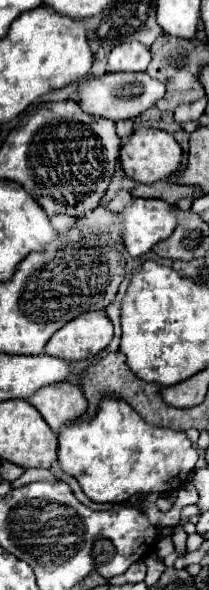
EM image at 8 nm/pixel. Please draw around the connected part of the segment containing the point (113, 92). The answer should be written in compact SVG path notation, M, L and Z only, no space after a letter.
M119 72L105 74L101 78L85 80L79 84L79 102L85 112L93 116L103 116L109 120L133 120L141 112L155 106L165 96L165 84L151 78L147 72Z

